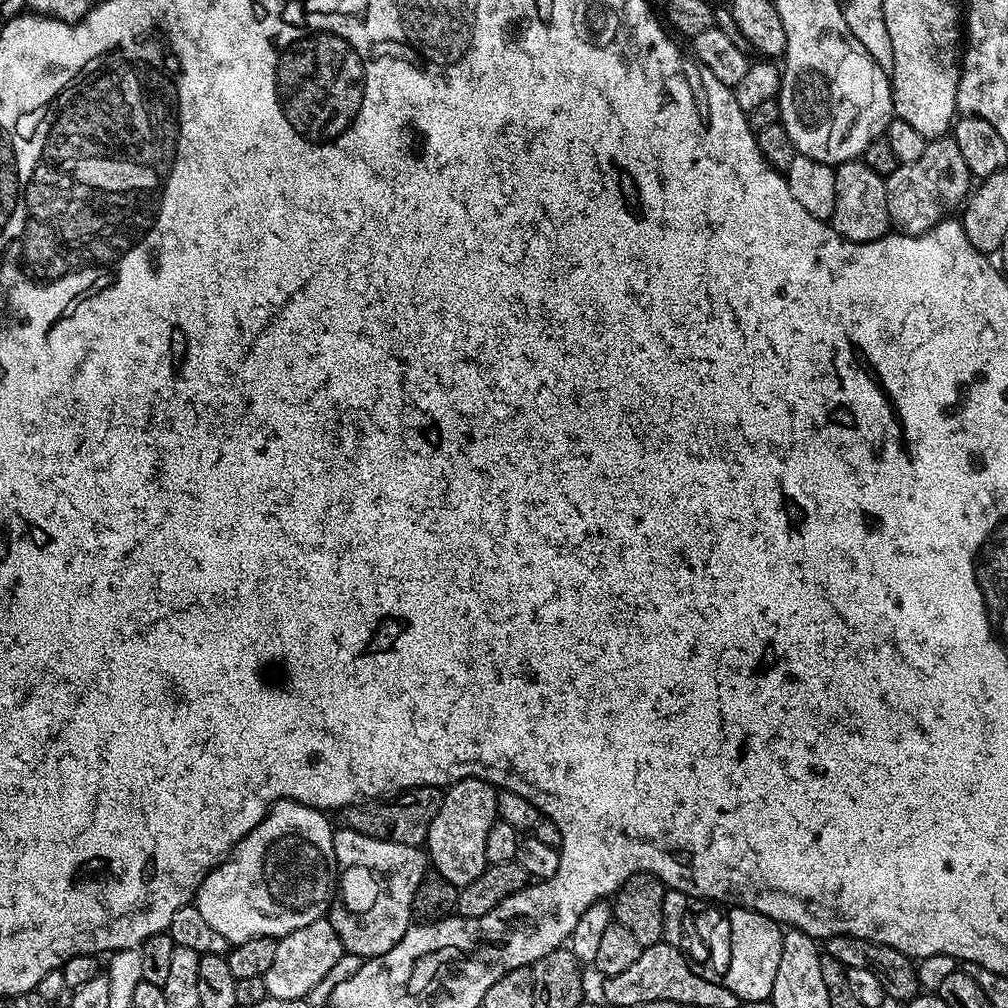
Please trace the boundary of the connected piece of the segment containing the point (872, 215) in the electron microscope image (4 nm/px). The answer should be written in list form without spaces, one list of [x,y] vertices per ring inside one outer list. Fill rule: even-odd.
[[[853,162],[841,164],[835,169],[836,201],[834,214],[830,221],[837,234],[850,244],[872,246],[889,235],[888,223],[893,223],[894,217],[890,211],[888,188],[885,177],[865,168],[863,163]]]

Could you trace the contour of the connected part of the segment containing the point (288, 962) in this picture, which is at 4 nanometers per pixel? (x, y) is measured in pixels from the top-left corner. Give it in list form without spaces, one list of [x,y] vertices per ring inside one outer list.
[[[326,918],[309,919],[306,926],[276,940],[276,949],[270,953],[272,960],[262,972],[264,992],[274,1000],[302,1000],[331,974],[342,957],[340,940],[334,934],[332,924]]]

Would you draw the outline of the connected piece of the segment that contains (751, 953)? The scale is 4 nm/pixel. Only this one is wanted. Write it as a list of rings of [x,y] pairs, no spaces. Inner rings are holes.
[[[733,907],[727,913],[730,922],[730,958],[722,983],[742,1002],[771,1001],[778,968],[784,959],[785,933],[781,925],[762,912]]]

